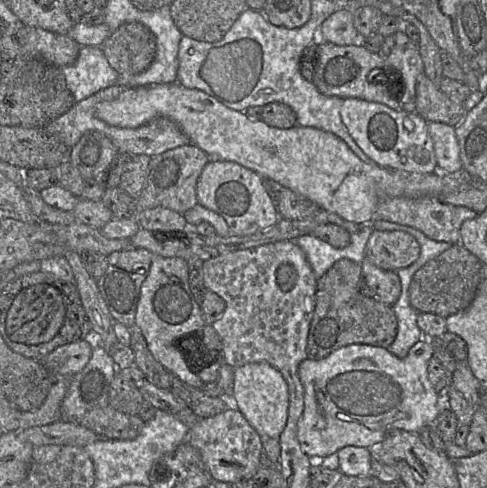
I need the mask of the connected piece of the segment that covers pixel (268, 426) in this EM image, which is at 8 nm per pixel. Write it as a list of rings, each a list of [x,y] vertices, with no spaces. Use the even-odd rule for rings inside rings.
[[[267,362],[248,363],[234,370],[232,404],[263,439],[278,439],[288,418],[288,384],[281,372]]]

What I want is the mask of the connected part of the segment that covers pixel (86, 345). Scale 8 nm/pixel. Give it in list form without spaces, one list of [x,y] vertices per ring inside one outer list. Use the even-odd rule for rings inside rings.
[[[83,339],[57,347],[41,362],[50,374],[74,376],[87,365],[92,351],[91,344]]]

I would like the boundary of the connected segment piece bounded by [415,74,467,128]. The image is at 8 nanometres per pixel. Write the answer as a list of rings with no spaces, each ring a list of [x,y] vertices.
[[[424,74],[416,82],[415,112],[427,122],[441,122],[454,128],[463,122],[467,114],[463,102],[444,94]]]

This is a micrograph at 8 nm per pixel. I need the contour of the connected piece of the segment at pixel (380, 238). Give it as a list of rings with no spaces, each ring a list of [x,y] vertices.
[[[373,230],[366,244],[366,261],[380,269],[398,271],[412,265],[420,255],[418,241],[399,230]]]

